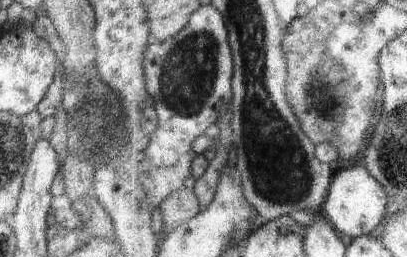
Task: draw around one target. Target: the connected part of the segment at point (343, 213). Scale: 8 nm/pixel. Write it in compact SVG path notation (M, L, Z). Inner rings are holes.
M358 160L334 176L331 195L327 198L327 205L324 207L325 214L341 235L345 234L353 238L375 233L377 227L387 217L387 205L389 205L389 193L386 187L361 163L365 161Z

